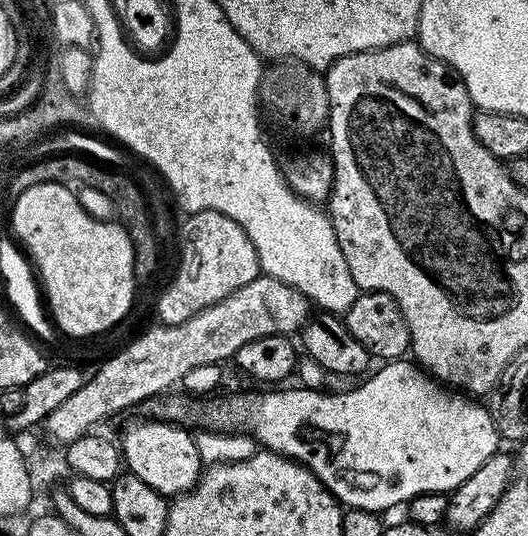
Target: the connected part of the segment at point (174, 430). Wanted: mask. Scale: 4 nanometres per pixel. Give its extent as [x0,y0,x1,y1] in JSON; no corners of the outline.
[122,420,202,498]

